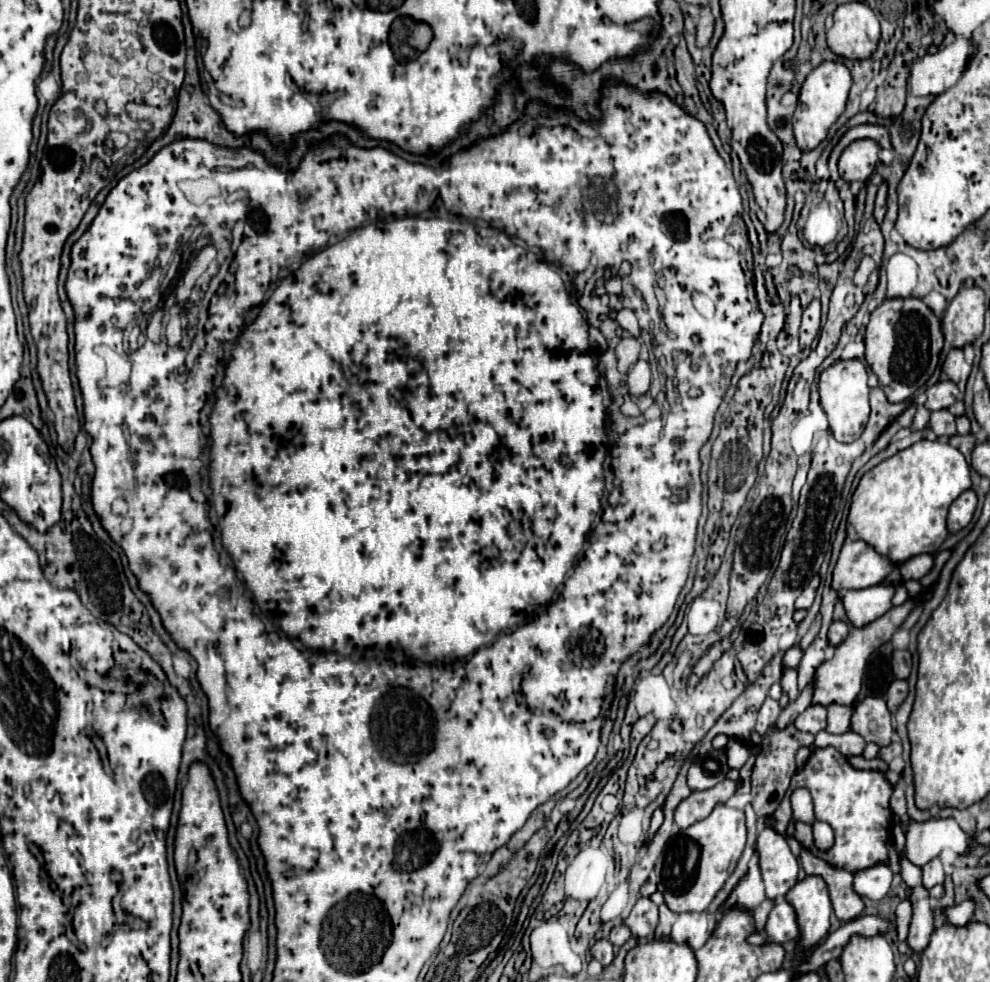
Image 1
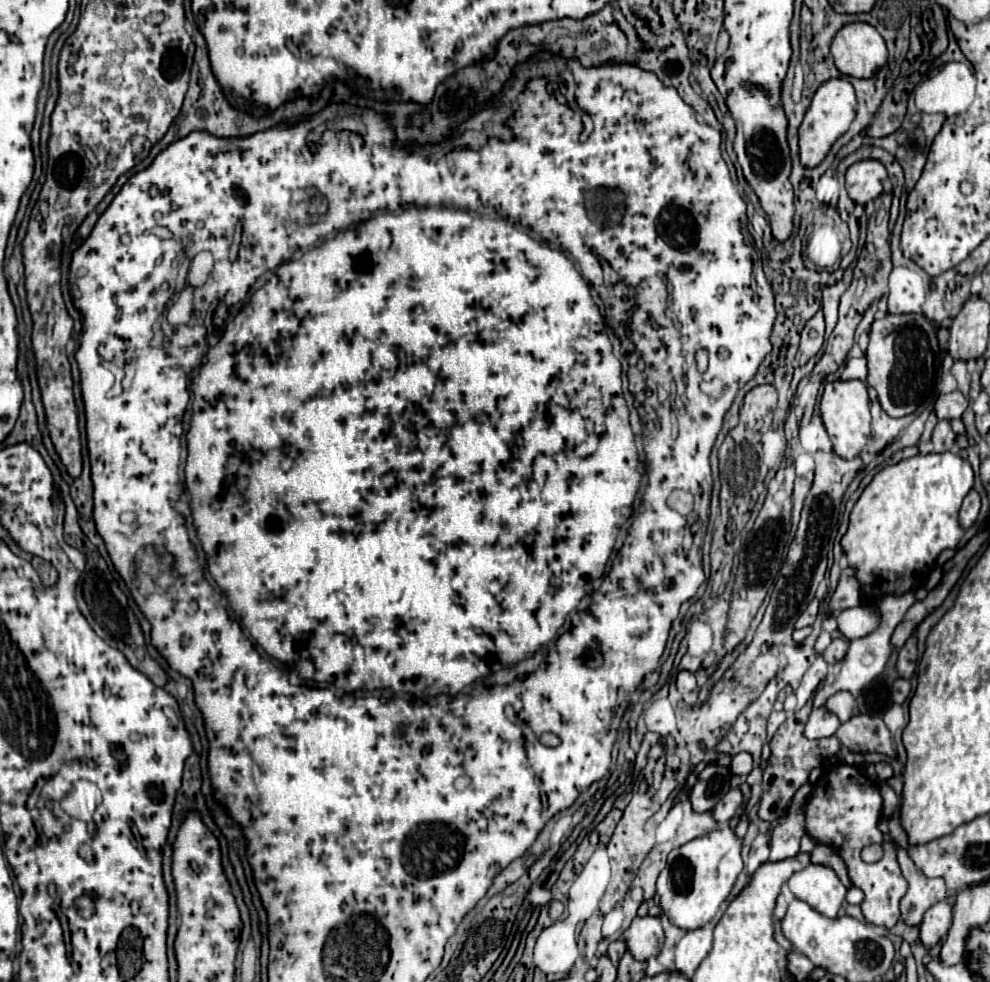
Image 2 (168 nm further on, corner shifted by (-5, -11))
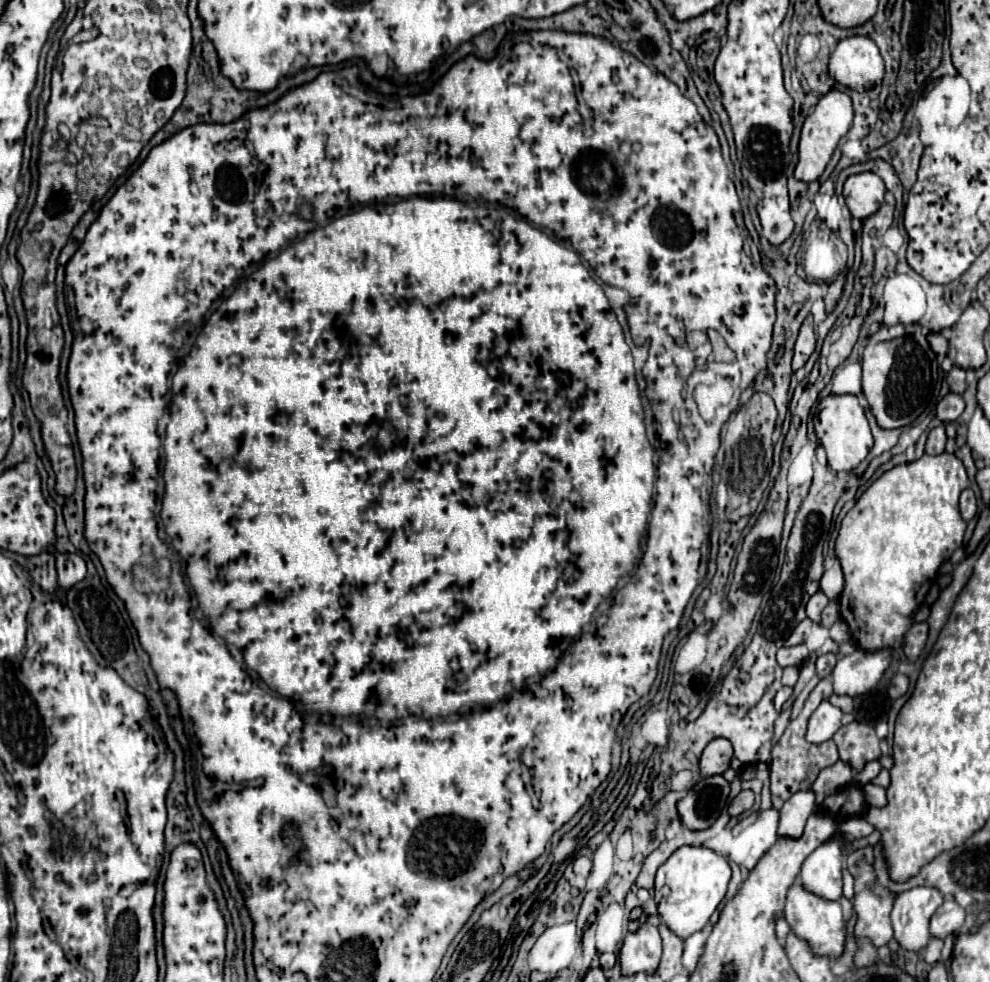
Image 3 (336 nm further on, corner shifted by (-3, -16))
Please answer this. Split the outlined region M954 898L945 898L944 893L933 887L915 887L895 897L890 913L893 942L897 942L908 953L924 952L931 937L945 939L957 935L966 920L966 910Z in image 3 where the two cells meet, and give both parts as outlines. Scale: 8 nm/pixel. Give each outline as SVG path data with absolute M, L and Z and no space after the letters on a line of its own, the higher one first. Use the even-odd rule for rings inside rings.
M915 887L895 897L890 913L893 942L908 953L924 952L930 941L930 921L944 902L944 893L933 887Z
M945 898L943 904L933 913L930 921L932 937L945 939L957 935L966 920L966 910L954 898Z

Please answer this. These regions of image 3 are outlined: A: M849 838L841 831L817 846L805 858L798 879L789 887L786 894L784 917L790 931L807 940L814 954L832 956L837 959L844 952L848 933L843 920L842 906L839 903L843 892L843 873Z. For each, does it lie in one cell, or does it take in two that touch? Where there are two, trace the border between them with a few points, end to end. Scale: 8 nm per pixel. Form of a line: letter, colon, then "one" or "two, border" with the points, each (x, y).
A: two, border (797, 880), (808, 890), (825, 899), (838, 901)

